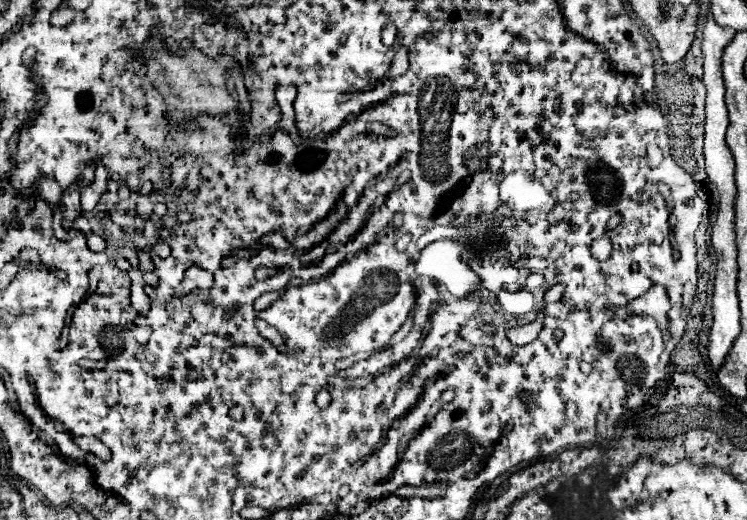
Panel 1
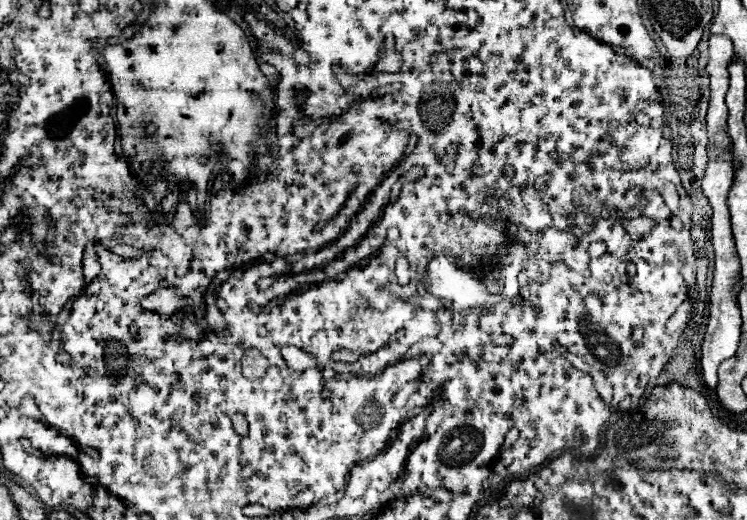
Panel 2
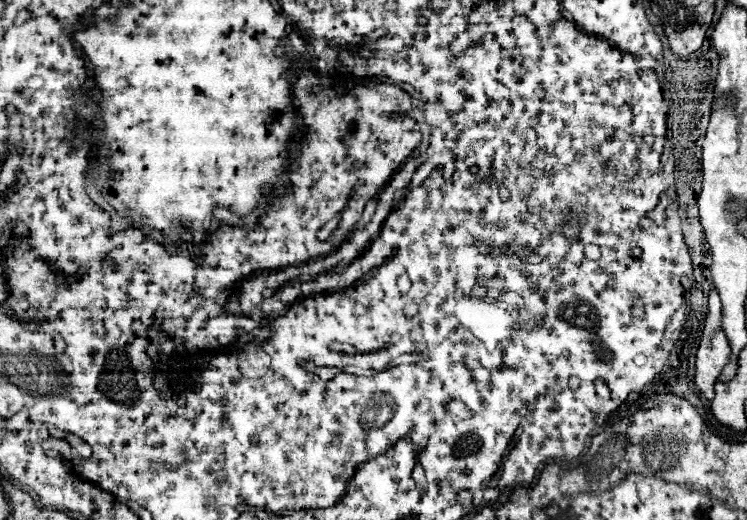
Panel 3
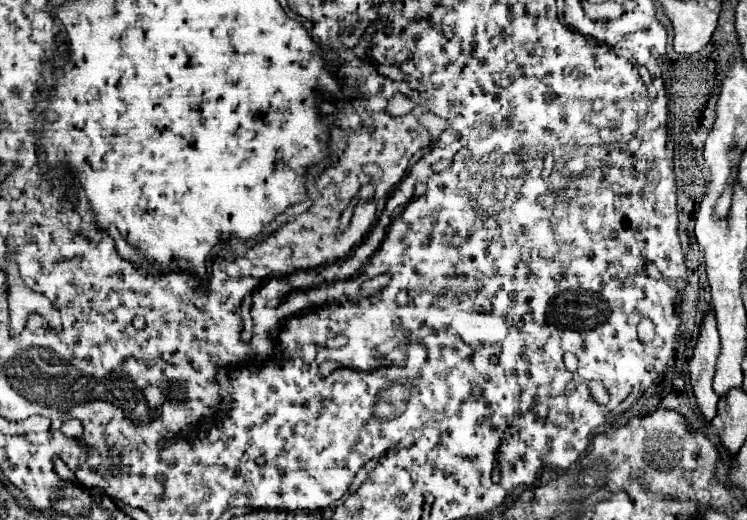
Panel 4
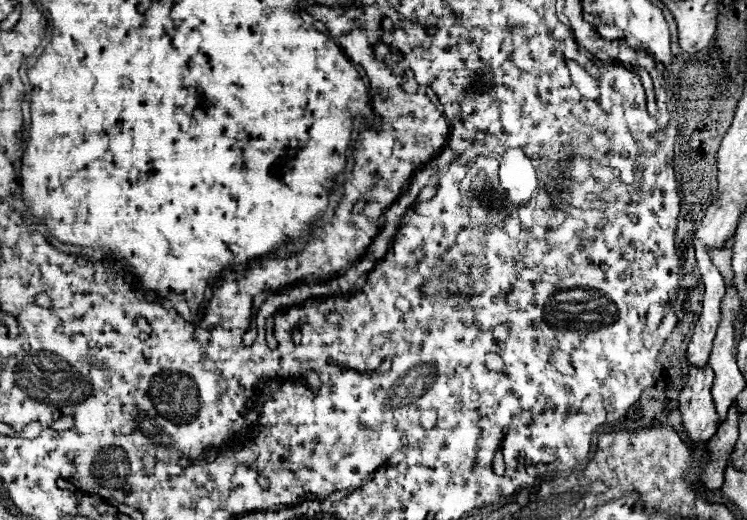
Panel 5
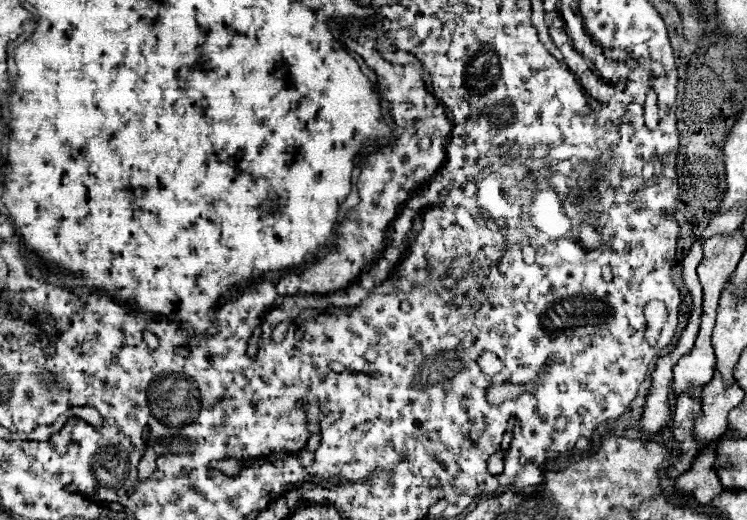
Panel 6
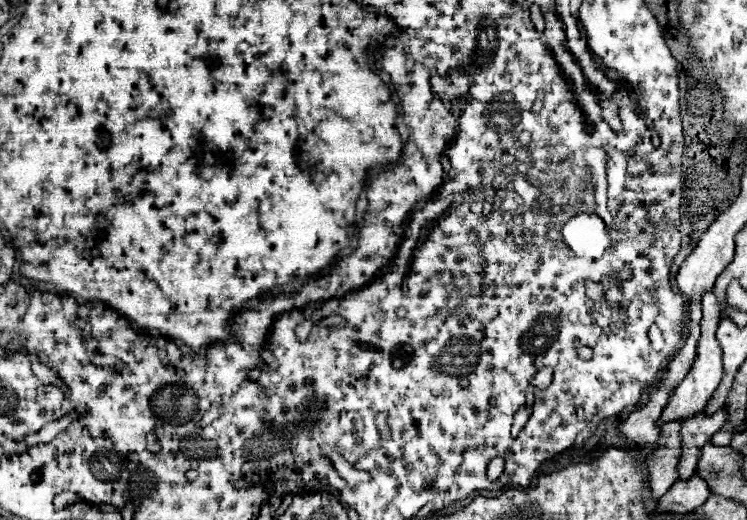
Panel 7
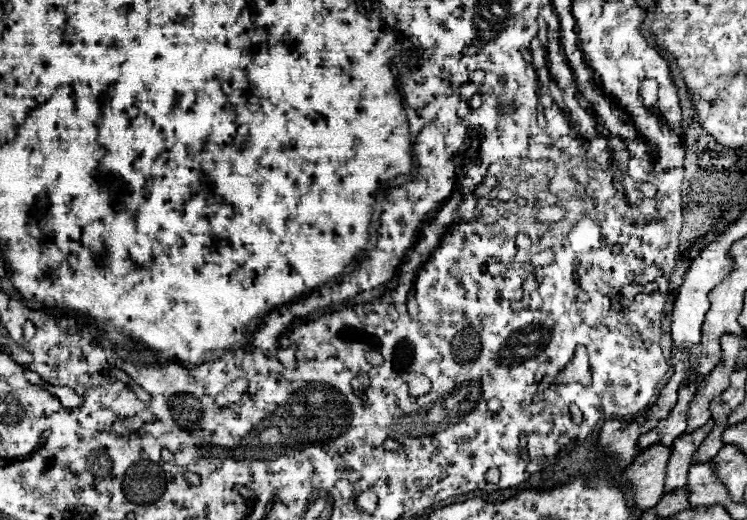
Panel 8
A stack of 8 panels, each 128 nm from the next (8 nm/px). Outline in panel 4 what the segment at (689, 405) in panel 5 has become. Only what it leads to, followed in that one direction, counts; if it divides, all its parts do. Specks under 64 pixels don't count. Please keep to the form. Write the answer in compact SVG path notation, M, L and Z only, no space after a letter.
M708 316L704 318L702 332L694 348L694 356L690 360L690 382L694 388L700 414L706 422L710 422L716 416L716 406L720 400L712 390L712 378L714 378L718 352L720 352L720 338L716 330L716 320L714 316Z

